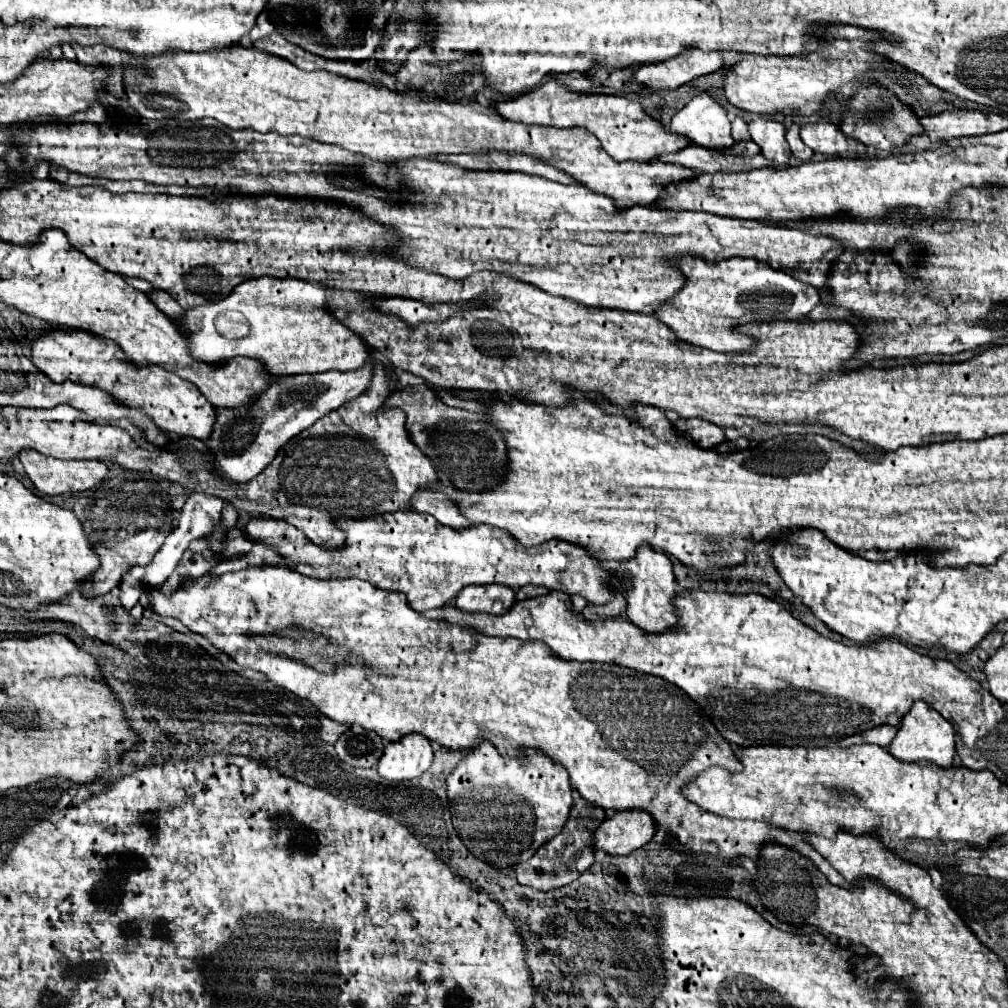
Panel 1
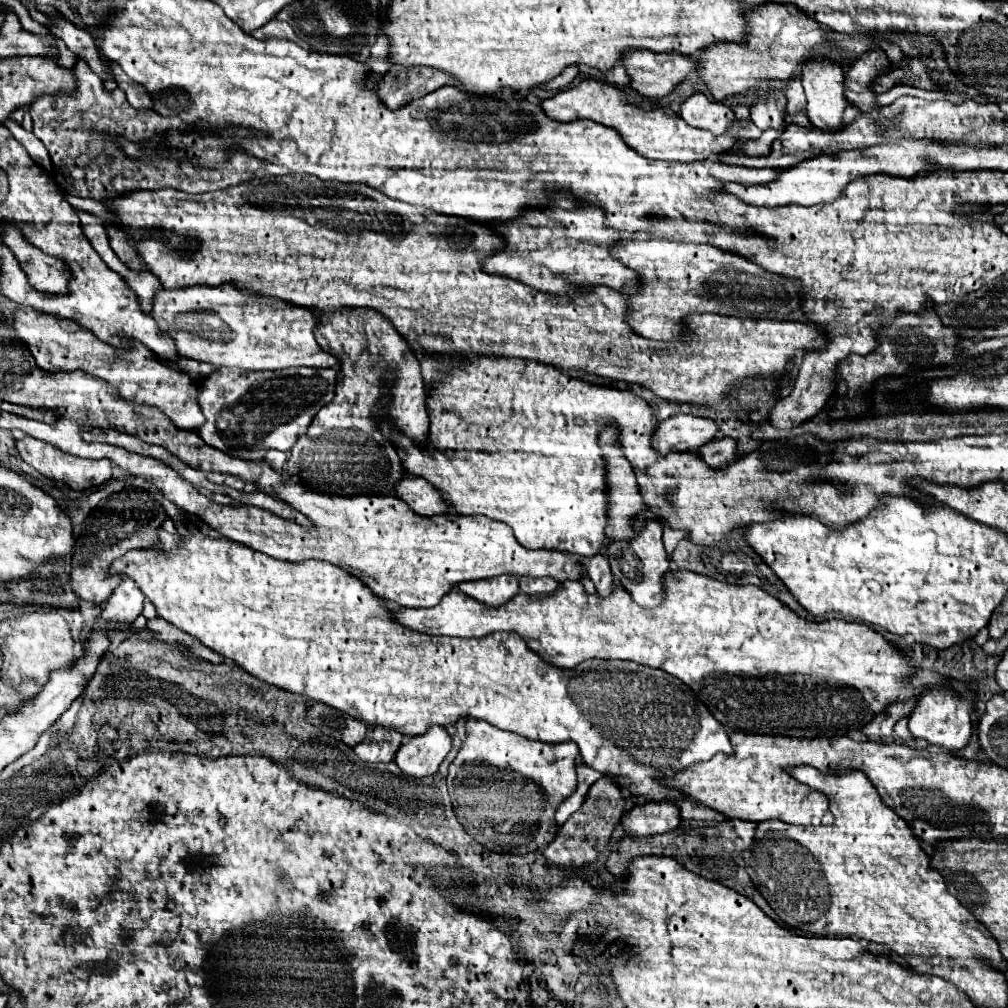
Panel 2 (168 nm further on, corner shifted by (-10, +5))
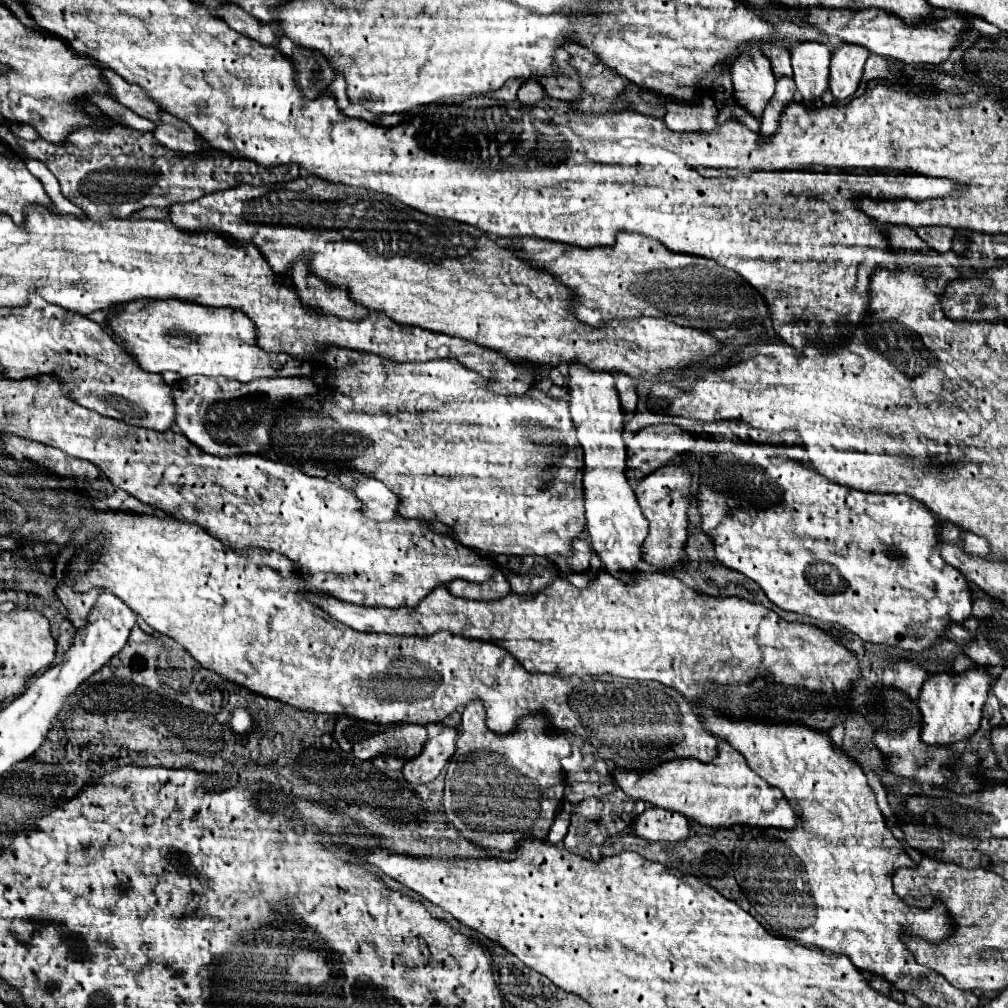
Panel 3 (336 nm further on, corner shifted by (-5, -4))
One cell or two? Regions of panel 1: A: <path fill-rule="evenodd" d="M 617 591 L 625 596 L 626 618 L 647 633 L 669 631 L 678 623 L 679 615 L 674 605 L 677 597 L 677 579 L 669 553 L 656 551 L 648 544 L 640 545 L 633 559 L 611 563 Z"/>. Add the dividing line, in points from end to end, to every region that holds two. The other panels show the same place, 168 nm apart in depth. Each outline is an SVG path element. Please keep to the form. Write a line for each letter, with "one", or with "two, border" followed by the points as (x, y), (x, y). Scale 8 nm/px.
A: one

